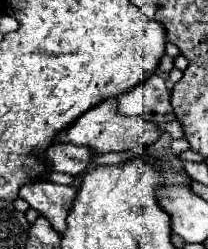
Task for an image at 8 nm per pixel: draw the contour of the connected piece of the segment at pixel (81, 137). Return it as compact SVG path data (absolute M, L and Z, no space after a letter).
M104 99L102 103L82 113L64 131L60 131L56 143L72 143L72 145L88 147L96 153L108 153L108 151L130 151L136 147L148 147L158 139L158 135L160 135L158 125L152 125L150 121L144 121L140 117L124 117L116 111L116 99Z

